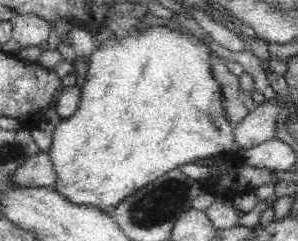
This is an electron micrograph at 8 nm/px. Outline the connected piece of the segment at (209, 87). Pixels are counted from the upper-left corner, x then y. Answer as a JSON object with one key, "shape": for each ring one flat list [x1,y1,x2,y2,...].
{"shape":[[149,25,141,33,133,33,130,37,124,39,115,39,113,42,105,42,95,50,91,56,91,66,86,74,86,80,81,91,81,100,79,108,69,118,62,120,52,132,52,140,47,154,51,157,52,165,55,169,56,181,53,184,54,192,69,200,70,204,81,205,83,207,93,207,112,216,114,208,129,200,135,192,139,192,146,184,153,182,156,178,163,176,166,172,177,169,178,166,200,161,203,158,216,157,220,154,236,155,240,146,234,139,234,127,227,122,225,110,221,105,222,89,219,83,215,81,211,72,211,54,209,48,205,46,203,40,195,37,190,31,174,32,165,26]]}

